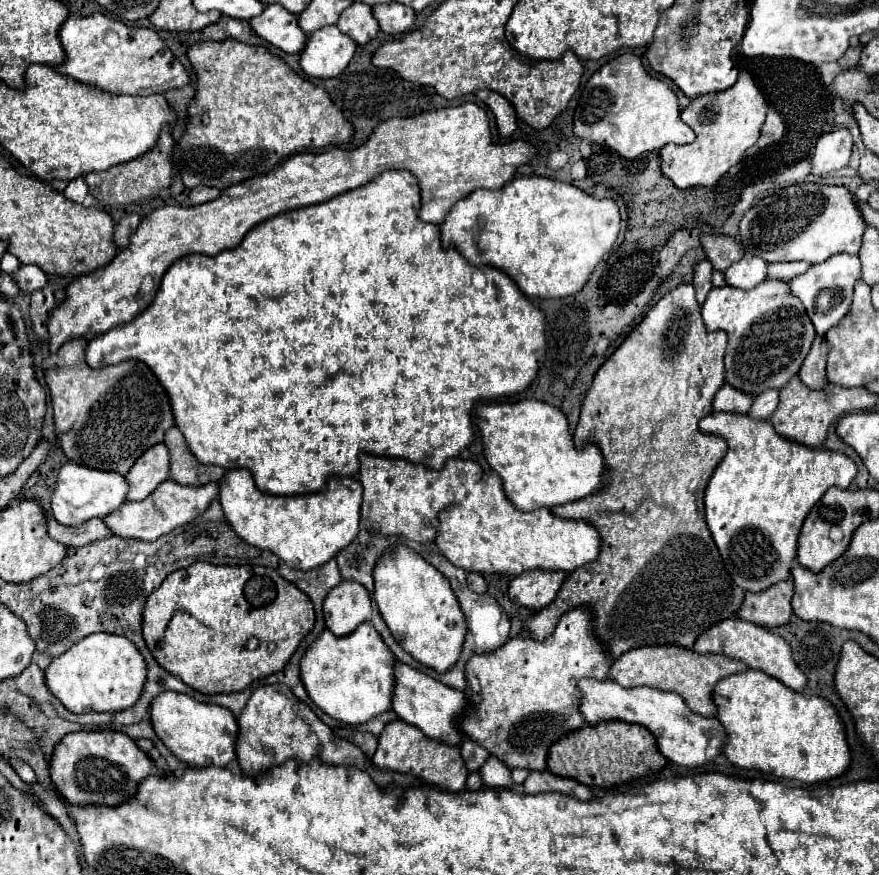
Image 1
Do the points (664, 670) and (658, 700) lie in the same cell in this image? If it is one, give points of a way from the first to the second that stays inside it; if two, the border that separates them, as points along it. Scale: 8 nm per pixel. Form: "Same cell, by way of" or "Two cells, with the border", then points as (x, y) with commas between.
Two cells, with the border (610, 680), (616, 681), (621, 687), (627, 689), (652, 687), (661, 691), (679, 694), (692, 712), (698, 713), (703, 717), (716, 718)

